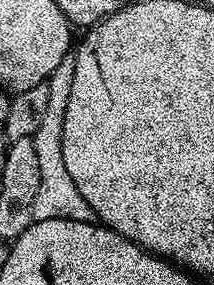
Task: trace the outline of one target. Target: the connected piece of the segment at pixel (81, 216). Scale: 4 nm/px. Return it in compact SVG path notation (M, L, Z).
M69 54L58 62L58 70L50 74L48 79L48 98L46 115L42 118L42 126L38 126L34 142L34 154L38 154L38 190L34 194L34 221L50 218L66 218L74 222L93 222L96 220L94 210L90 210L90 202L82 198L78 186L74 186L70 173L66 171L66 162L62 158L62 122L66 118L66 102L70 102L70 85L74 82L74 55Z

